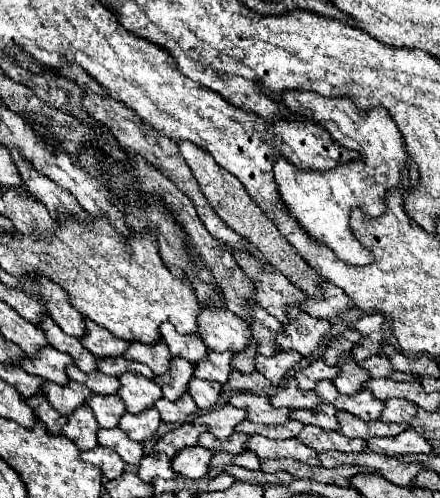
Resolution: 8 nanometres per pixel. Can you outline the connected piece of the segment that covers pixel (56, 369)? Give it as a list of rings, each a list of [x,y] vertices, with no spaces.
[[[43,346],[43,348],[39,348],[39,352],[35,356],[25,356],[23,360],[19,360],[19,366],[25,372],[37,374],[55,384],[69,382],[69,378],[65,374],[67,364],[73,364],[73,358],[69,358],[69,354],[61,354],[59,350],[53,350],[51,346]]]

